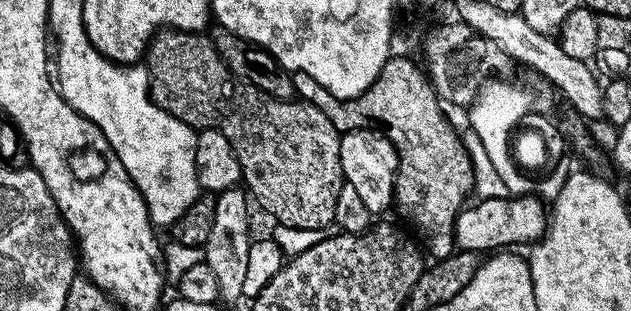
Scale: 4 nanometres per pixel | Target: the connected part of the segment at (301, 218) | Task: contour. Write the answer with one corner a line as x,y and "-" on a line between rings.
175,29
157,31
148,44
146,66
153,103
187,127
217,131
230,141
240,162
243,186
255,206
257,203
266,214
273,215
275,222
282,227
324,231
335,224
334,205
338,201
340,186
345,183
340,156
341,132
336,130
322,109
295,98
276,99
258,90
251,81
237,77
229,64
222,61
211,38
204,33

